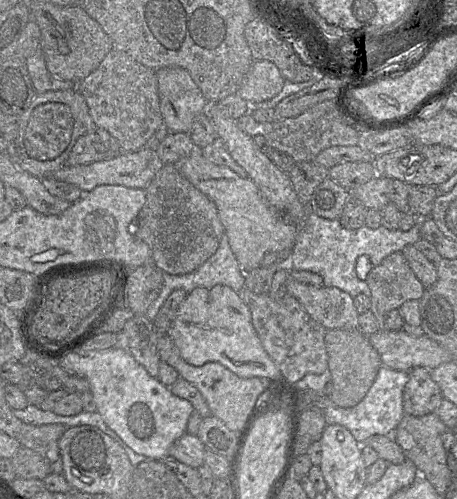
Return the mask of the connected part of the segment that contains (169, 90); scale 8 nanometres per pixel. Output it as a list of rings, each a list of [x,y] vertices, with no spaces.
[[[161,68],[156,77],[164,128],[189,133],[195,117],[207,111],[207,100],[185,69]]]

